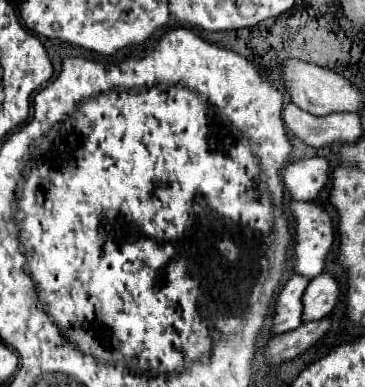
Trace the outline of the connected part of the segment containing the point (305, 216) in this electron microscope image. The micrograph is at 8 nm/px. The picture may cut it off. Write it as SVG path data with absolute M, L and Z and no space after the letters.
M293 201L291 213L295 217L295 273L313 279L323 273L333 247L333 219L321 205L307 201Z

